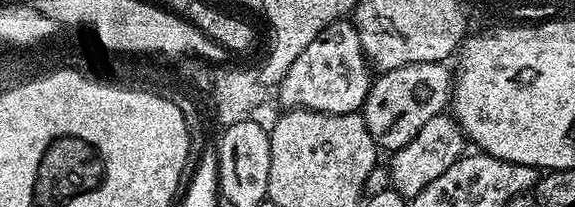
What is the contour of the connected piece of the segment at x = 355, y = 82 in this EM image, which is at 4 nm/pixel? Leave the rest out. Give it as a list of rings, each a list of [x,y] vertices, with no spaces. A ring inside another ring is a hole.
[[[350,19],[335,20],[293,61],[280,82],[280,105],[284,109],[308,108],[325,114],[359,112],[371,89],[373,69],[363,53],[361,38]]]

